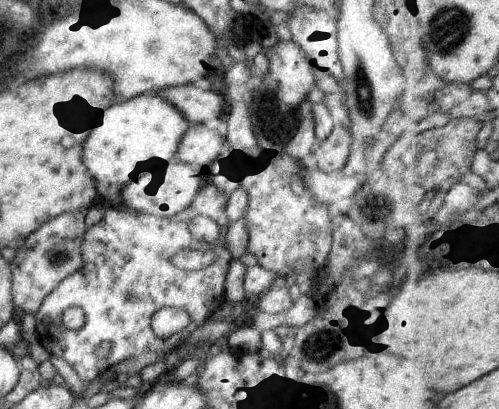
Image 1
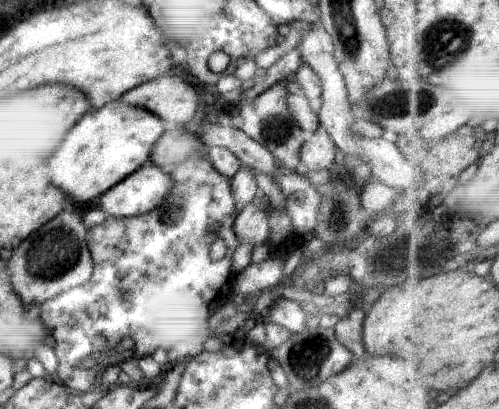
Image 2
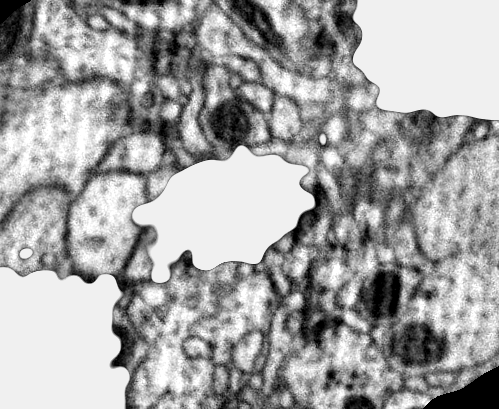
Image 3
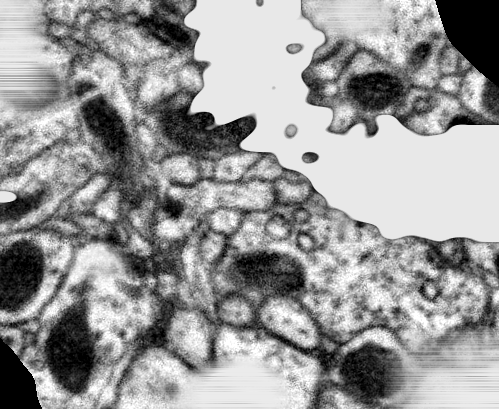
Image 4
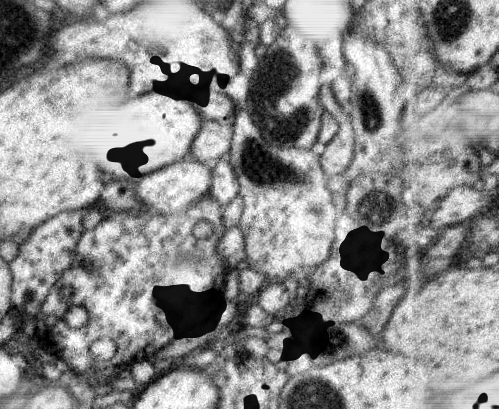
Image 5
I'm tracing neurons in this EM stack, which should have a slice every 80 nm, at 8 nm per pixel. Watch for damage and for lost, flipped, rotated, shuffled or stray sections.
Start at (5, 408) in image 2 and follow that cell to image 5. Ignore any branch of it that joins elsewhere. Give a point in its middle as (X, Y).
(50, 403)

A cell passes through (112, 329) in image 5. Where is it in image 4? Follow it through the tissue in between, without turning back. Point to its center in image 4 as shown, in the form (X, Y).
(359, 275)

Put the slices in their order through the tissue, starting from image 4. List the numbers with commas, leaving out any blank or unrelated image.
4, 2, 3, 1, 5

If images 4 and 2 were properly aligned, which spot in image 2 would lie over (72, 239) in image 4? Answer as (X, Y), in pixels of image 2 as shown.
(288, 28)

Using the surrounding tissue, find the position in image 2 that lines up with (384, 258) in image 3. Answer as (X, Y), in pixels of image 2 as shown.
(335, 321)

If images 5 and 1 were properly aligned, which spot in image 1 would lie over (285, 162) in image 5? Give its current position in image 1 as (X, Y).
(285, 162)

